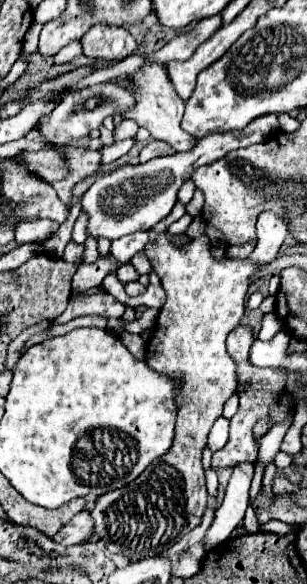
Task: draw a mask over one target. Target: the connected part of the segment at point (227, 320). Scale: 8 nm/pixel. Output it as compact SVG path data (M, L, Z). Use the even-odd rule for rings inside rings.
M270 211L258 217L258 227L260 241L246 259L224 257L216 261L210 255L210 239L188 239L188 243L176 245L176 235L170 235L166 229L158 231L158 237L148 241L142 249L166 291L166 305L160 309L154 333L148 341L146 363L156 373L170 373L170 377L182 377L182 381L178 387L174 445L168 453L158 457L158 461L154 461L138 481L132 481L126 489L102 495L92 509L96 523L94 533L106 541L110 553L126 555L132 561L164 555L182 535L200 523L208 501L200 461L202 449L210 427L218 415L222 415L226 399L238 385L236 365L226 351L226 337L244 315L250 279L260 271L260 267L276 259L288 235L286 223ZM166 465L176 469L178 477L166 477Z

